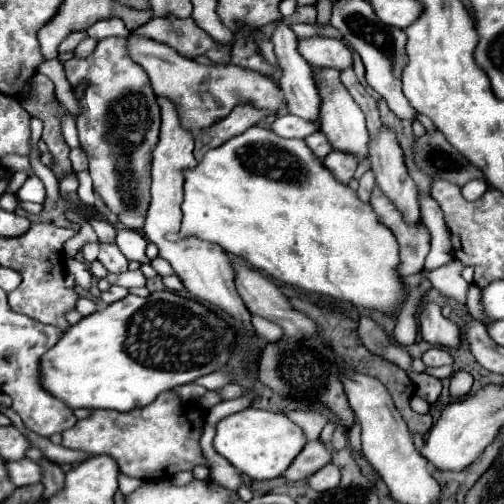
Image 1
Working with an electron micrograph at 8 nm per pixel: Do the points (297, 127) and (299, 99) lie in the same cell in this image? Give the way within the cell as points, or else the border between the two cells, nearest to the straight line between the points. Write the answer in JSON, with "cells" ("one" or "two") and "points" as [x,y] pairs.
{"cells":"two","points":[[288,112],[290,114],[294,114],[294,116],[299,116],[300,118],[310,120],[310,122],[317,123]]}

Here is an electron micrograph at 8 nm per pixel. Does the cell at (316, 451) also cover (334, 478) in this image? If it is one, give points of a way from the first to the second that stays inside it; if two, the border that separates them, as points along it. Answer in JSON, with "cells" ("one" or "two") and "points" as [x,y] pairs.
{"cells":"two","points":[[306,483],[310,476],[313,476],[320,468],[323,468],[331,461]]}

